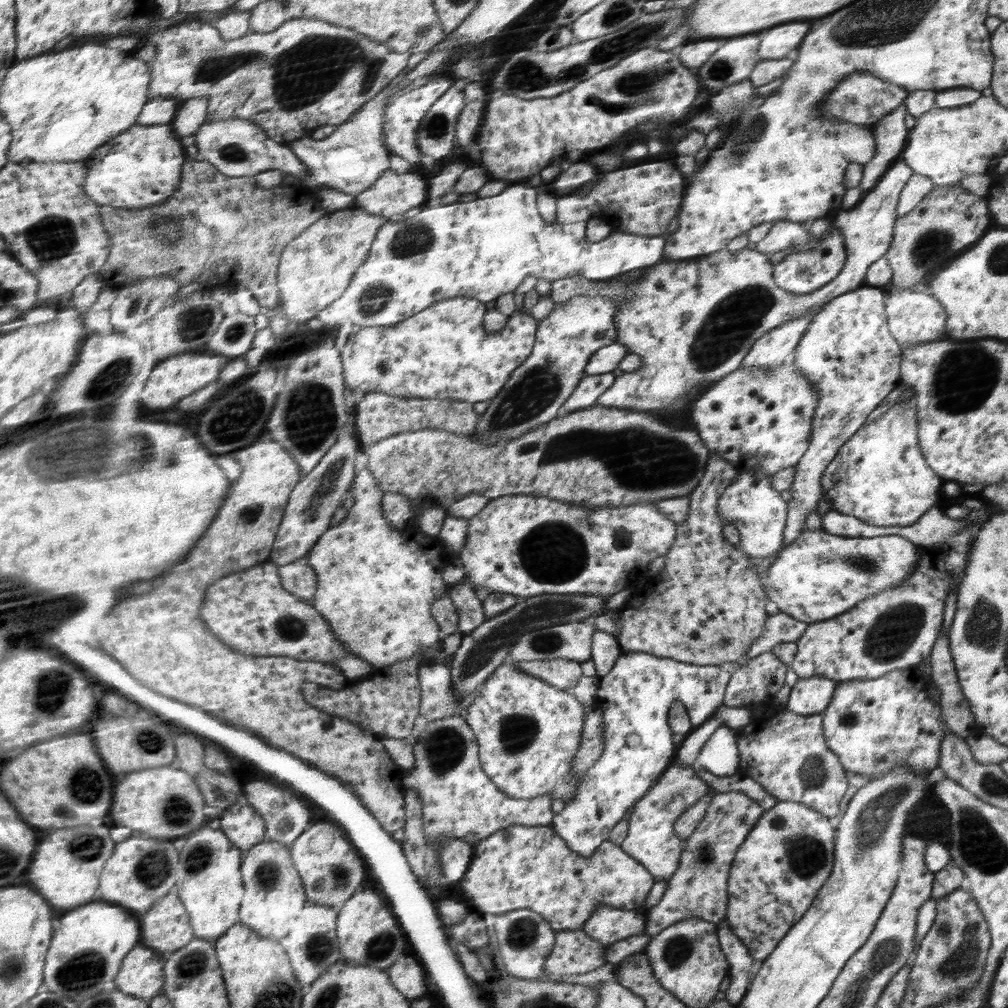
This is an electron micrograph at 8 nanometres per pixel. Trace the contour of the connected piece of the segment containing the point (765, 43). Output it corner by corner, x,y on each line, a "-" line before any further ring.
794,22
776,26
776,30
768,30
762,34
758,57
761,60
781,60
792,48
798,48
798,44
804,42
804,36
808,32
806,22

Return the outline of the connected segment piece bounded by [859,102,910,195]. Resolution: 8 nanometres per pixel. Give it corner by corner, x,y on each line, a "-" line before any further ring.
902,102
896,110
892,110
872,127
878,152
870,162
863,164
862,179
859,183
862,194
865,195
876,186
889,165
903,152
910,132
905,125
906,115
906,104

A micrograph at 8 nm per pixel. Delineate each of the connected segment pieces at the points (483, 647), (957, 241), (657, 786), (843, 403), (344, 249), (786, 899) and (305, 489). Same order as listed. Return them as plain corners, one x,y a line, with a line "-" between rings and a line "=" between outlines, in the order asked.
550,593
522,598
496,619
485,621
471,633
463,633
460,648
453,654
452,662
449,663
455,694
459,694
460,700
474,696
488,677
510,657
514,643
524,634
574,622
593,623
593,619
605,610
604,602
608,602
608,597
610,596
585,596
584,593
572,595
=
934,185
912,211
895,222
894,240
885,254
892,270
892,286
899,290
927,288
938,270
954,261
968,246
982,240
986,226
986,197
970,194
960,185
=
677,762
672,763
666,772
656,779
642,800
636,802
632,814
628,814
624,842
618,845
651,871
656,884
668,882
682,860
685,841
678,836
675,824
690,806
702,800
711,790
708,784
700,780
695,768
696,765
684,768
=
862,285
859,289
841,294
815,314
807,333
798,348
791,355
790,361
798,367
800,373
819,390
819,404
815,411
814,429
811,434
811,446
806,456
794,466
795,482
791,484
793,500
788,502
787,526
783,533
783,547
792,545
804,530
804,522
812,510
817,509
823,496
823,473
839,454
839,450
851,440
864,425
866,418
878,404
902,382
901,364
903,352
898,340
891,333
887,322
886,297
878,287
=
354,206
339,209
331,213
328,212
326,216
303,230
294,241
286,246
278,270
278,287
281,292
278,307
291,326
313,320
322,308
326,308
328,304
342,296
354,271
366,261
375,233
387,220
386,217
370,214
=
777,801
773,808
764,810
760,820
748,832
746,840
740,844
728,876
726,921
750,950
750,957
756,964
761,964
770,956
786,932
804,916
818,890
830,878
834,864
834,836
838,836
832,825
827,815
812,810
812,807
800,802
=
354,427
346,428
342,431
340,440
328,449
319,464
306,476
302,476
288,501
283,524
279,526
271,556
273,563
281,567
308,556
316,541
331,528
334,515
342,504
342,494
348,492
350,482
354,478
354,458
358,446
360,444

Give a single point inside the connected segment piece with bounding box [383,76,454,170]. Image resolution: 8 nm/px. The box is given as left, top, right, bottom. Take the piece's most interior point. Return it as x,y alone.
404,114

